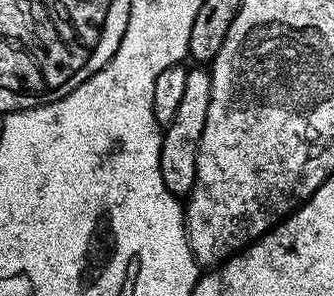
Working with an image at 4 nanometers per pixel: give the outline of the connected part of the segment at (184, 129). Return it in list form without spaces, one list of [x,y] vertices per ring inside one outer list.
[[[202,65],[191,66],[188,70],[188,85],[184,85],[184,97],[180,100],[180,106],[176,108],[176,117],[165,124],[162,131],[162,148],[160,149],[160,177],[164,177],[164,185],[176,196],[189,196],[190,190],[196,181],[196,157],[200,137],[204,133],[204,121],[208,121],[208,101],[212,101],[212,77],[209,70]]]

